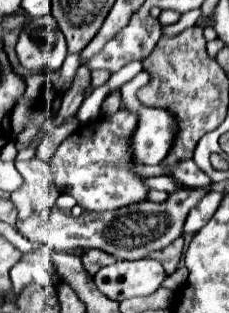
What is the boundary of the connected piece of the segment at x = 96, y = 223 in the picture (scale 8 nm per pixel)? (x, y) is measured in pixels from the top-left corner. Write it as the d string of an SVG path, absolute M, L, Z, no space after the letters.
M188 188L170 194L166 204L148 202L132 204L130 208L120 208L118 212L84 212L82 216L74 218L62 210L52 210L48 216L32 214L26 220L16 224L16 230L22 232L28 240L34 240L42 246L50 246L54 250L72 250L72 248L98 248L112 254L116 260L140 260L146 258L150 252L166 248L182 234L182 224L194 204L202 200L212 188Z

